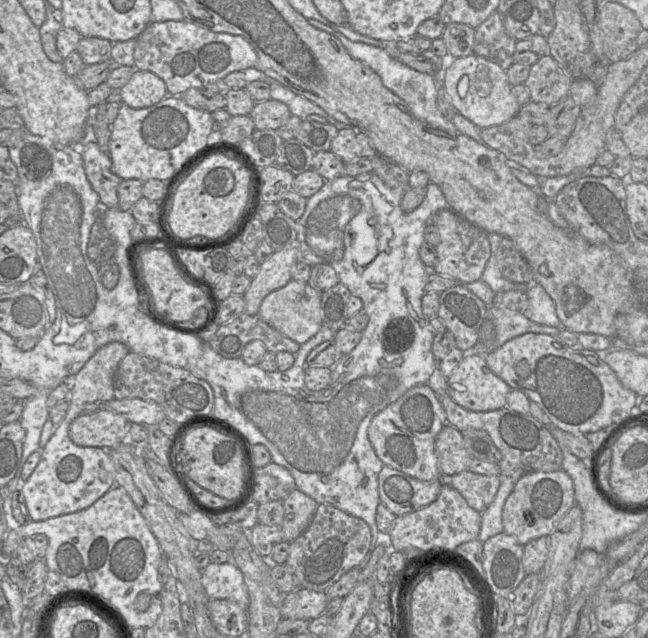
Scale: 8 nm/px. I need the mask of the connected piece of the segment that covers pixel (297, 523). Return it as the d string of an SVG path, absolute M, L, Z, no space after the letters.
M297 488L282 503L284 507L284 519L281 524L283 540L292 542L307 529L318 504Z

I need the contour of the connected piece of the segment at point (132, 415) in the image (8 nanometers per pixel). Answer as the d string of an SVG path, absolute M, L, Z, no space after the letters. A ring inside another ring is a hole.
M140 398L112 399L102 403L102 409L122 415L131 423L158 425L165 417L164 409L148 400Z

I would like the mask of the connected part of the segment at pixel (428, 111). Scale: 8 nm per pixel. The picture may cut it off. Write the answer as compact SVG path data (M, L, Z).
M307 19L309 24L313 27L322 30L336 37L344 46L346 51L355 59L363 62L374 70L379 77L383 85L392 91L395 95L401 98L408 106L412 115L418 120L426 123L429 127L442 130L450 135L457 135L458 129L455 127L452 121L447 120L440 112L437 105L437 87L433 75L416 71L402 62L393 58L384 49L368 45L361 42L353 42L345 37L335 29L315 20Z

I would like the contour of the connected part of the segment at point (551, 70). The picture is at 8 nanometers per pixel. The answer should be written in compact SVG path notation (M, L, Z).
M545 55L531 65L524 85L532 102L552 106L569 96L572 81L552 56Z

